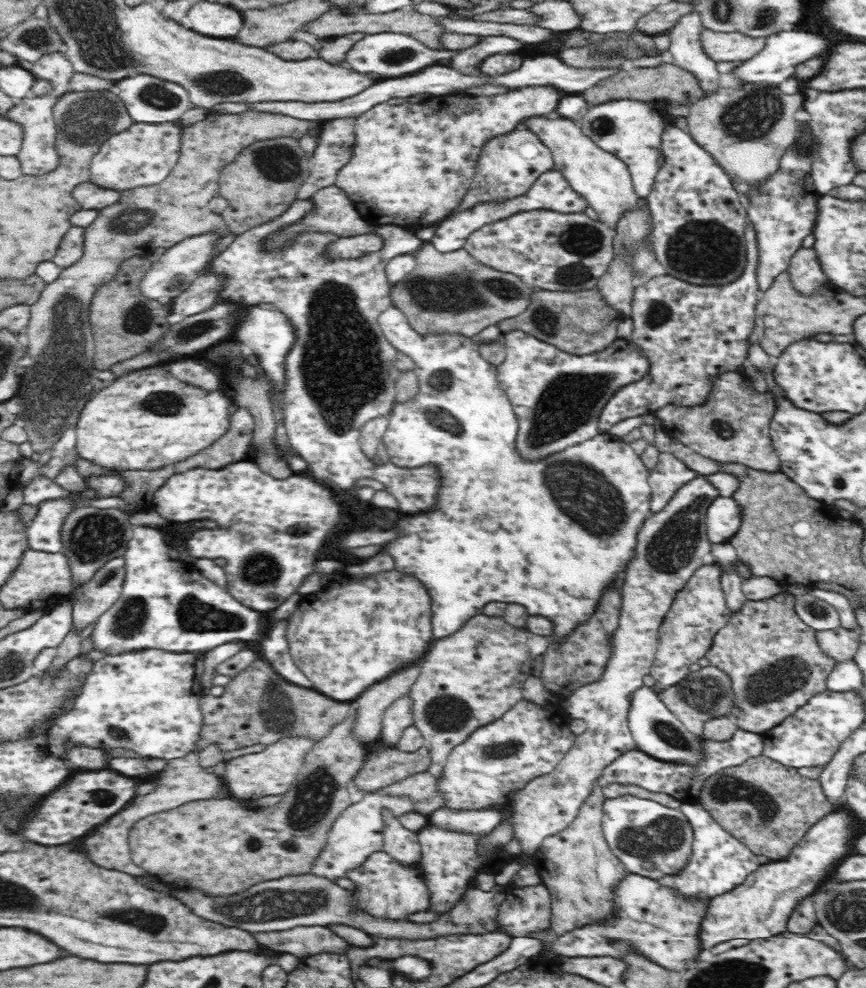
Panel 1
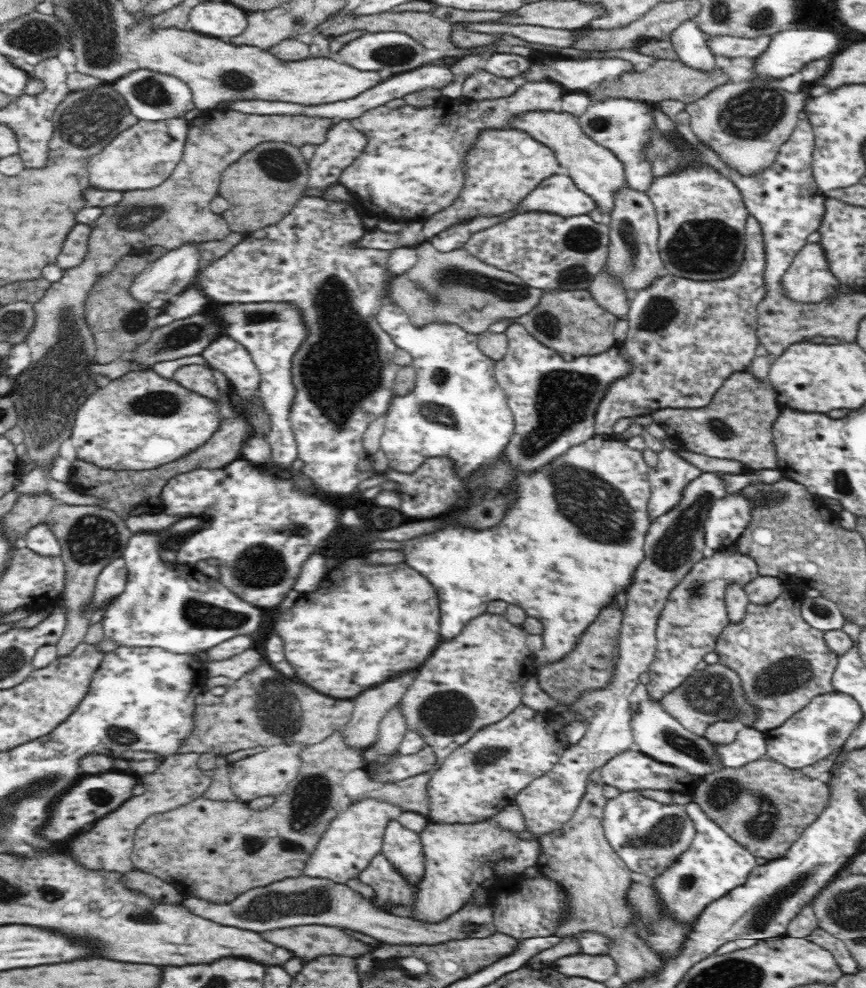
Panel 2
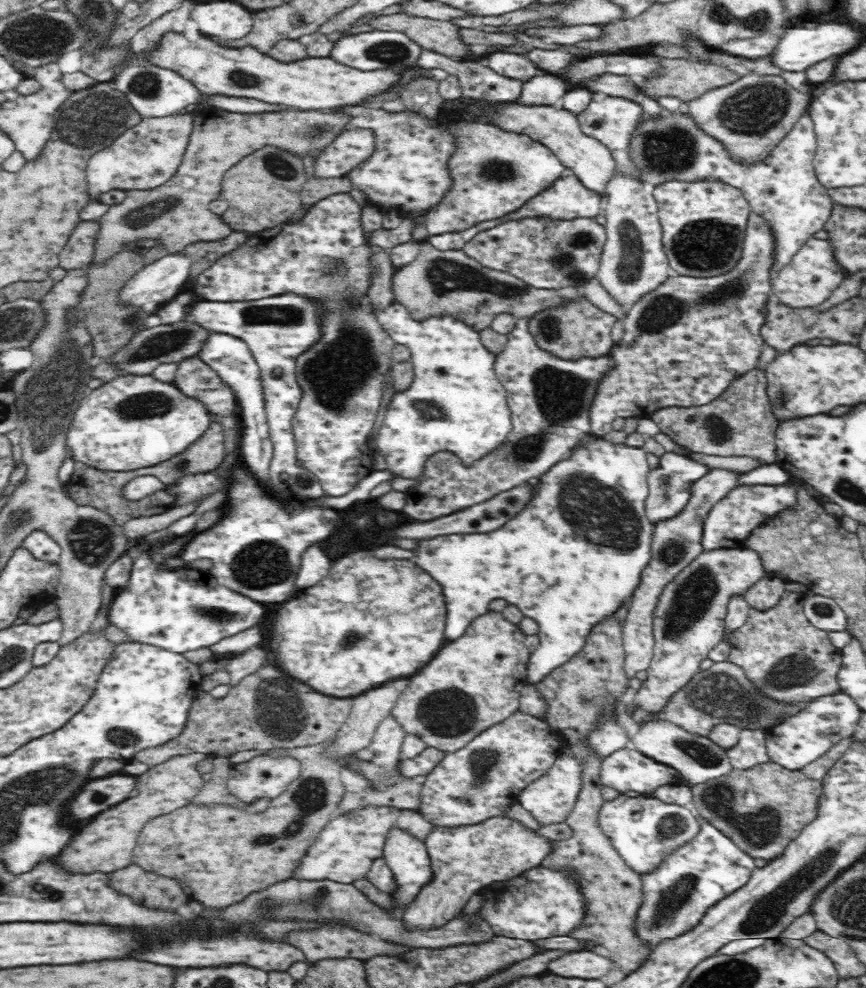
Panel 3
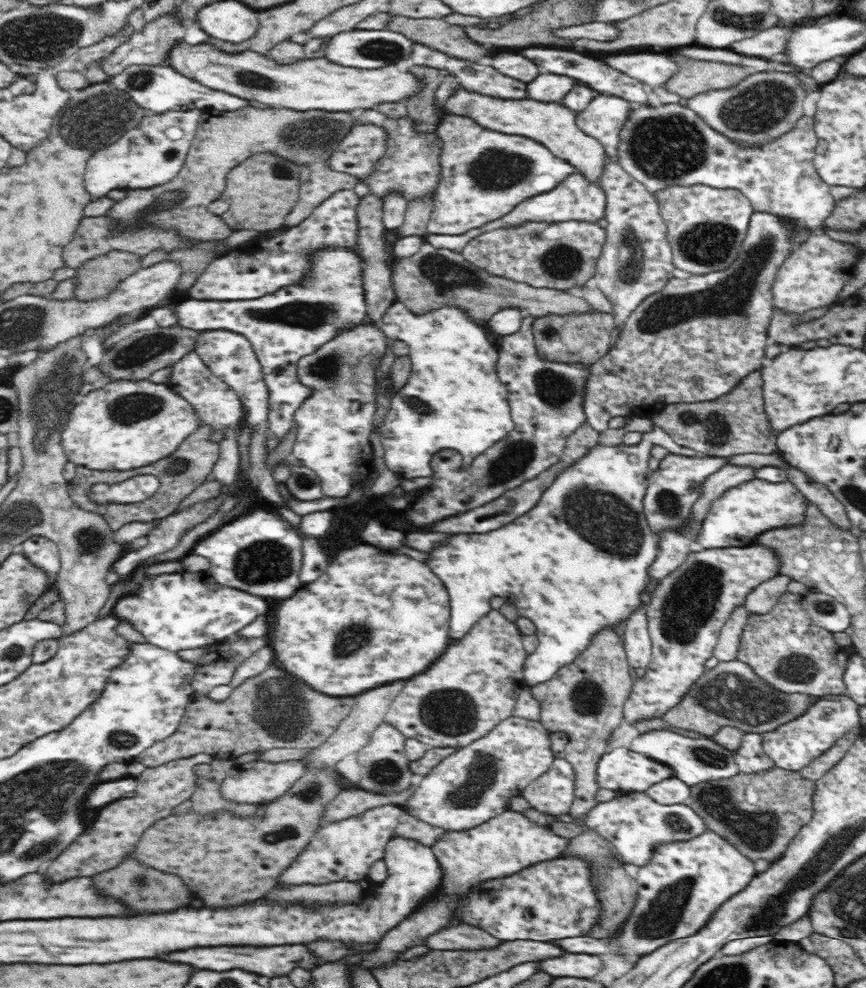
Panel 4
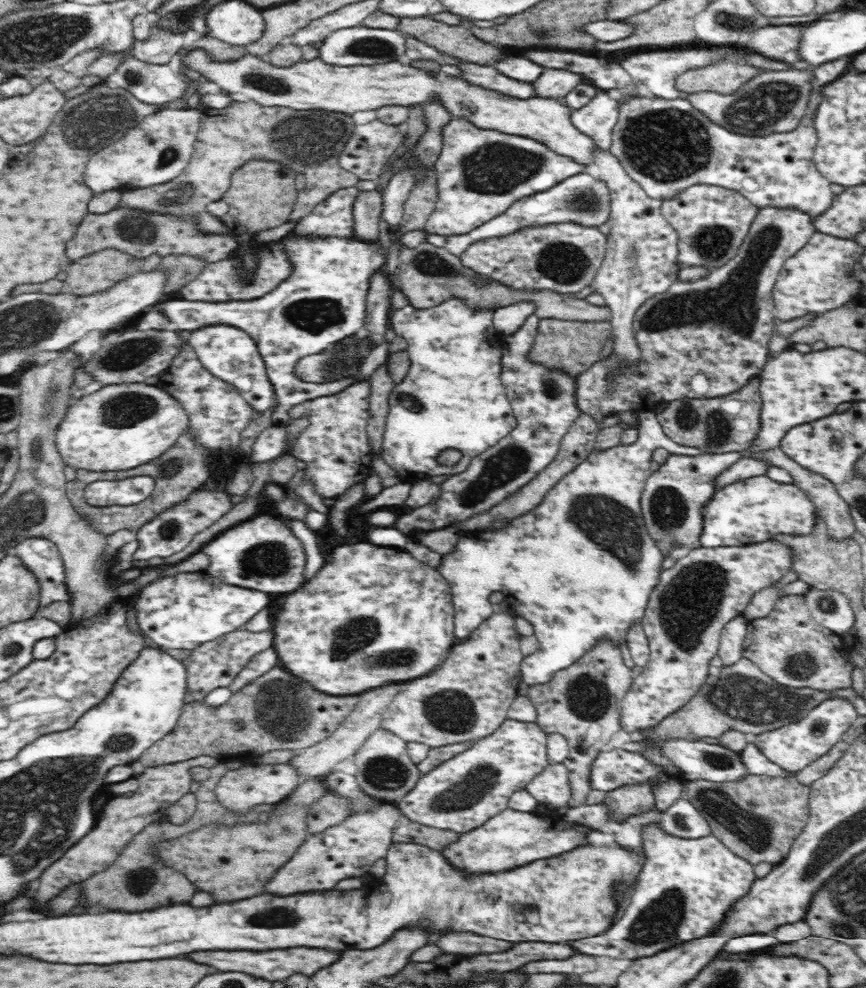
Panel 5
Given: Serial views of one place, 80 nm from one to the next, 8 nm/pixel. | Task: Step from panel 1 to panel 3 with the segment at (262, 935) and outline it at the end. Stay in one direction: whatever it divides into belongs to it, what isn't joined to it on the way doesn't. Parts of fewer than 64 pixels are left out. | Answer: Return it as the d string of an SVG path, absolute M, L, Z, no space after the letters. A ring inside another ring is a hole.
M328 925L290 934L290 936L286 938L286 942L292 944L292 946L296 946L296 948L300 948L300 950L306 954L306 958L310 960L311 964L318 962L320 959L332 958L353 958L363 962L365 959L378 955L398 958L413 949L412 946L408 945L388 943L388 941L382 940L382 938L375 934L364 934L356 929L350 929L350 927L330 927Z

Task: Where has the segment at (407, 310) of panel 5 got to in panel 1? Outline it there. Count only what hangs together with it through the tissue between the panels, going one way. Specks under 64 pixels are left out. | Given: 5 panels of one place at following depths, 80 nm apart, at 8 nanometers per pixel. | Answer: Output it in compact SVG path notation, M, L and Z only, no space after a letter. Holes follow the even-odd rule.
M394 304L388 306L377 318L383 335L394 346L396 351L404 352L414 360L413 371L418 377L418 394L408 398L406 402L396 402L388 414L389 424L383 434L382 443L389 454L389 461L400 468L412 469L424 464L436 464L442 474L442 488L438 504L440 508L434 508L434 512L416 514L416 516L404 516L400 522L396 522L398 533L402 534L394 538L386 550L396 560L396 568L400 572L416 576L424 587L428 589L432 602L433 636L437 639L444 638L456 631L472 617L484 614L484 608L489 602L512 602L526 608L529 616L542 616L552 622L552 632L548 634L549 645L559 646L560 642L572 633L580 623L588 622L604 591L614 587L620 574L626 573L628 564L636 558L637 534L643 522L650 516L651 485L649 482L649 469L642 463L640 455L622 438L611 436L607 433L598 433L594 438L586 439L576 446L565 448L562 452L546 457L539 461L524 461L516 451L515 438L518 432L518 419L512 408L512 403L506 393L500 388L497 381L497 368L482 358L479 344L474 337L464 336L460 333L425 333L416 332L406 315Z

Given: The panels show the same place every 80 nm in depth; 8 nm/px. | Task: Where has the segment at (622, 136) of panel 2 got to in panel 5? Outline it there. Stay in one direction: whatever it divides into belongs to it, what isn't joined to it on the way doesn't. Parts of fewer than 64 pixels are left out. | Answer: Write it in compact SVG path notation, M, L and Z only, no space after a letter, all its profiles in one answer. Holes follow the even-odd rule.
M598 94L582 108L571 109L575 128L594 140L596 146L608 150L612 143L613 129L618 122L620 103L604 94Z

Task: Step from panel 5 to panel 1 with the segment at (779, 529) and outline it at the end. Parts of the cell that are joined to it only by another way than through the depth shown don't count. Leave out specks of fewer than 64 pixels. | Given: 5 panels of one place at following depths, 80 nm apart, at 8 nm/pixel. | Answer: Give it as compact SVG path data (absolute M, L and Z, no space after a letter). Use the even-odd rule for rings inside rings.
M718 497L708 507L707 537L711 544L728 544L743 521L743 513L733 497Z

